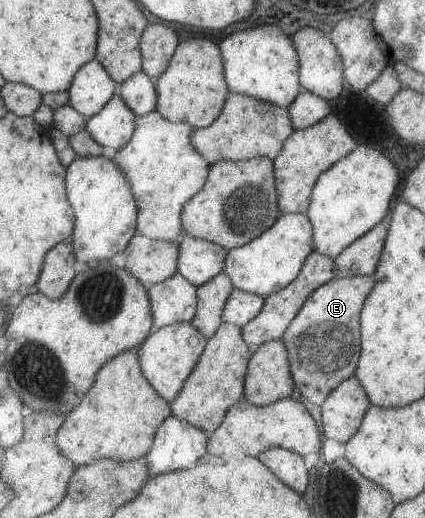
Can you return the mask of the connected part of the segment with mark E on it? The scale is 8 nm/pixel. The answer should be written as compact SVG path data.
M388 213L374 227L347 245L342 251L331 260L335 277L323 283L310 293L309 297L302 304L302 307L295 313L292 321L284 330L281 340L287 349L287 360L289 363L291 378L300 395L303 395L314 403L320 405L324 398L341 382L355 375L355 369L361 350L361 335L359 334L359 313L364 300L368 297L376 280L375 274L377 261L389 226Z

